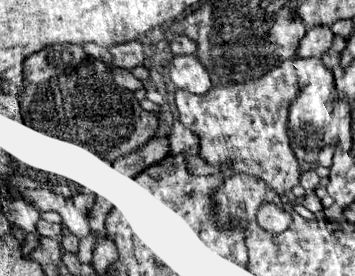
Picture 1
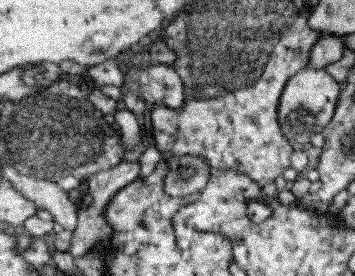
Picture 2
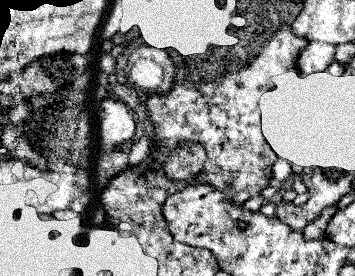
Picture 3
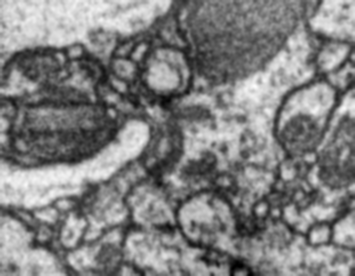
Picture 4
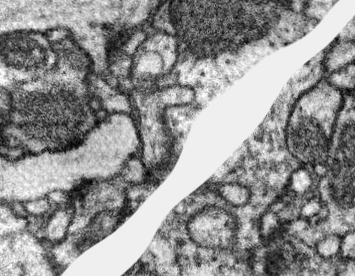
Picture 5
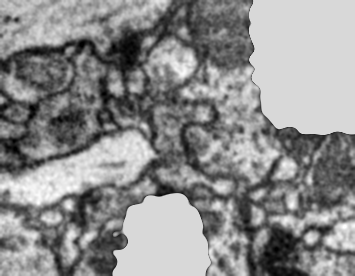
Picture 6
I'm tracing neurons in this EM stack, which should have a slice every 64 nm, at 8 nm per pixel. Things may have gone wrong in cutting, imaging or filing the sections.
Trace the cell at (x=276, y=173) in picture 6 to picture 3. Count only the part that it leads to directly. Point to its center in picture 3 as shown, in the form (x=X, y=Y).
(x=282, y=169)

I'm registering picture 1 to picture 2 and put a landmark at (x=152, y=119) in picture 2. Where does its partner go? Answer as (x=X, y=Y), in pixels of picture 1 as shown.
(x=178, y=101)

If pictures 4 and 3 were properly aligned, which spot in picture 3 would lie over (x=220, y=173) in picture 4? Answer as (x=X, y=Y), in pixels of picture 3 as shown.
(x=208, y=171)

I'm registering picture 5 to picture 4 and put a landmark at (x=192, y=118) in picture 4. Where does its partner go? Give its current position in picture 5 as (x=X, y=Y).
(x=172, y=101)

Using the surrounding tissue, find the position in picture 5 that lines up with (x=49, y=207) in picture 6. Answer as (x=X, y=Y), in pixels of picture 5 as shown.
(x=39, y=198)

